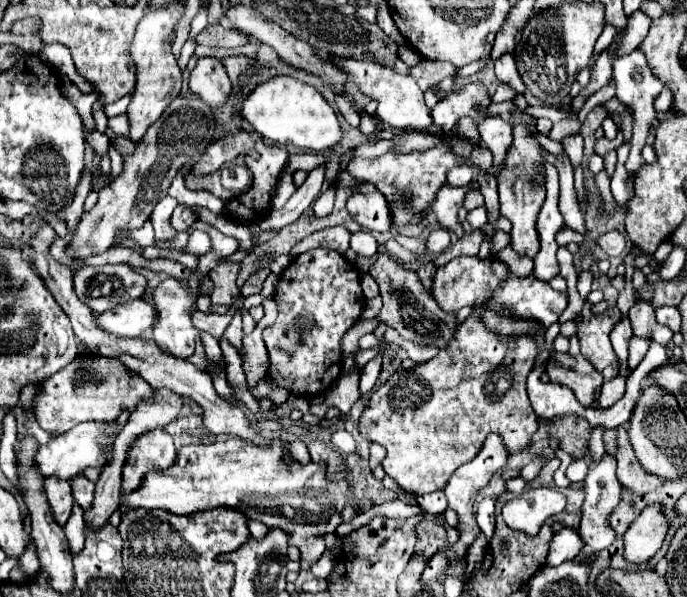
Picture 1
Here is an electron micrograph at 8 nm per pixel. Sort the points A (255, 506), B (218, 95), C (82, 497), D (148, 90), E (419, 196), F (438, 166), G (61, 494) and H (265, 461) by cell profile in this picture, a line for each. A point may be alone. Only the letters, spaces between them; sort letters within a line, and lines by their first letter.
A H
B
C
D
E F
G

